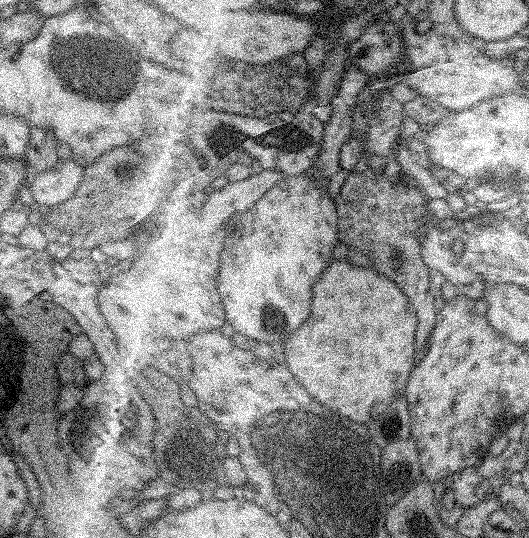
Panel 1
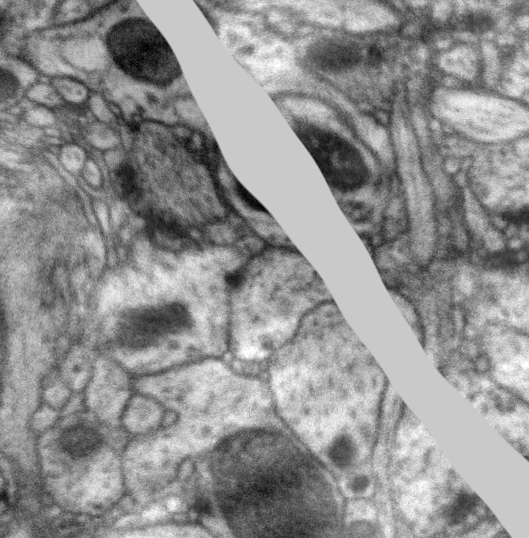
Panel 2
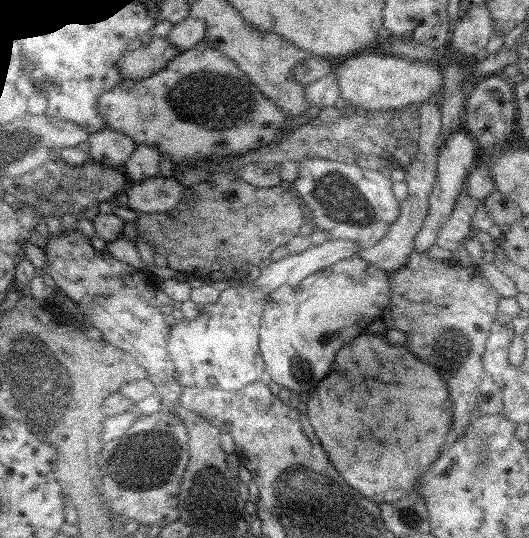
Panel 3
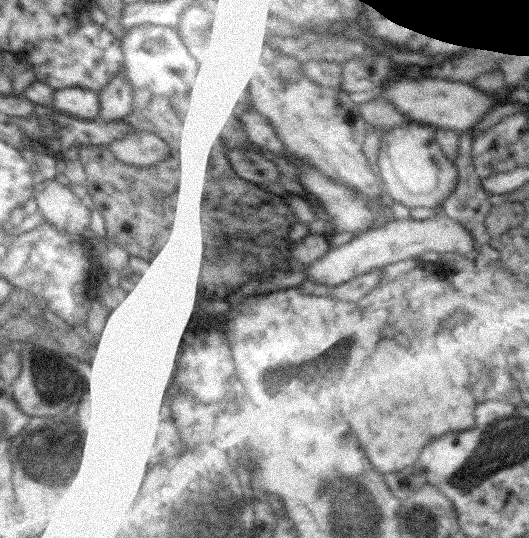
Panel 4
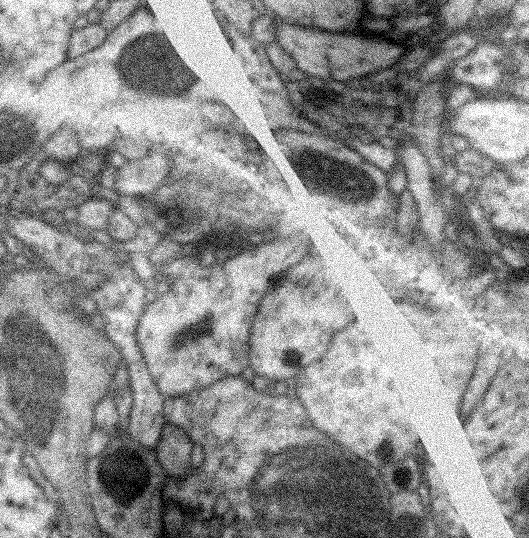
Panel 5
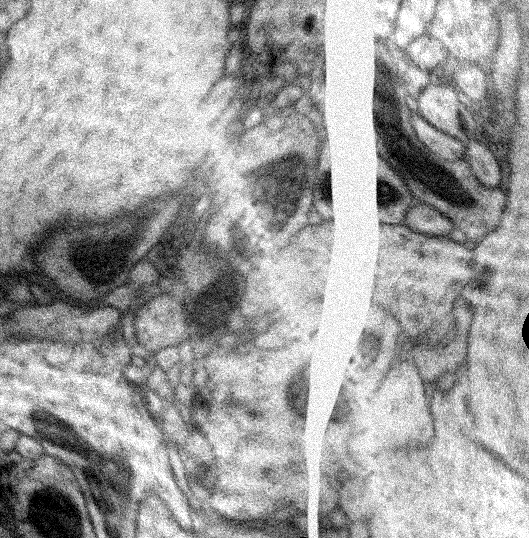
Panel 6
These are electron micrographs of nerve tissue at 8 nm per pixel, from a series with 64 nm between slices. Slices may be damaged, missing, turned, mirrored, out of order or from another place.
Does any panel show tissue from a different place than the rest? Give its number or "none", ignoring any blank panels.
6

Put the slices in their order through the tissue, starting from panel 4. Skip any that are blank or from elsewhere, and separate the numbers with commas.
4, 3, 1, 5, 2

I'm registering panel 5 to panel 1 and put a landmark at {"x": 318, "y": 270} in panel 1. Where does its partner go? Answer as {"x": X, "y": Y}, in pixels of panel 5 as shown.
{"x": 343, "y": 323}

